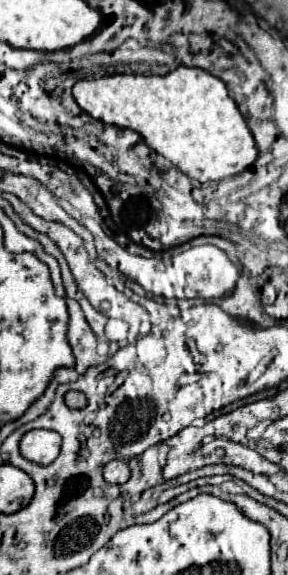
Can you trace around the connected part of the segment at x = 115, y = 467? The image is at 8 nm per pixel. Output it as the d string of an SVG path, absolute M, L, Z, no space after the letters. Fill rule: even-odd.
M115 459L111 463L107 463L107 467L103 469L103 477L109 481L109 483L125 483L129 481L131 477L131 471L129 471L129 465L121 459Z

